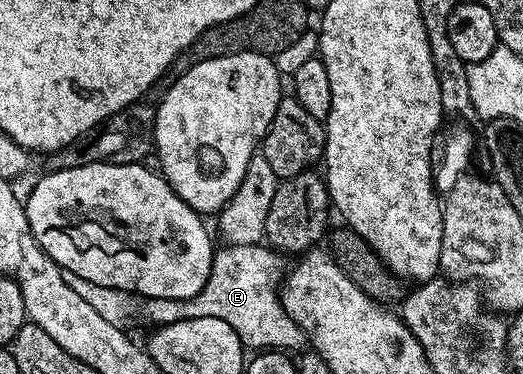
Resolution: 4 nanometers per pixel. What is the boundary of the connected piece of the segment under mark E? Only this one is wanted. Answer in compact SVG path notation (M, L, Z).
M261 243L249 246L225 245L218 248L213 254L211 275L203 291L182 301L139 297L122 289L99 287L78 277L73 277L71 284L84 301L91 303L91 307L95 307L95 311L99 311L103 319L107 319L107 323L126 331L132 330L131 327L135 324L160 327L196 317L214 317L223 319L223 323L231 323L242 345L250 350L294 351L301 344L304 346L307 338L305 332L281 306L279 286L283 281L283 269L281 273L281 265L276 256L278 254L272 248Z

